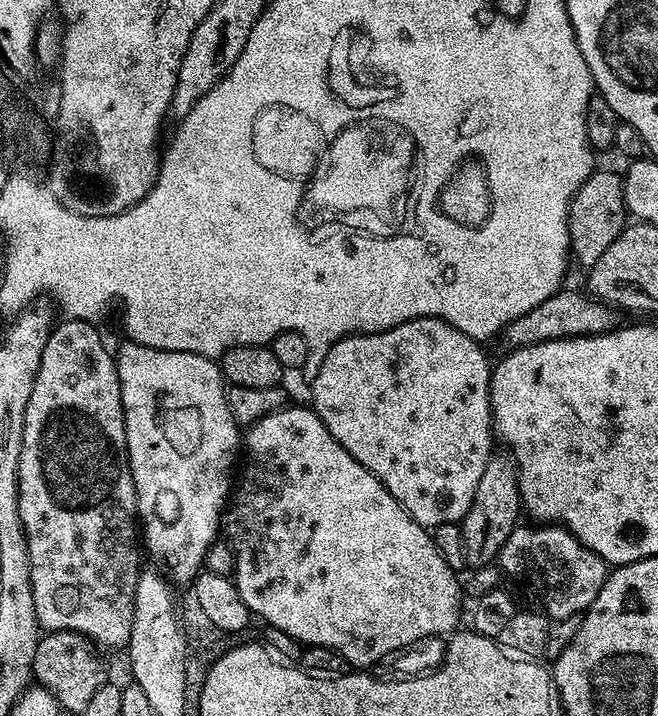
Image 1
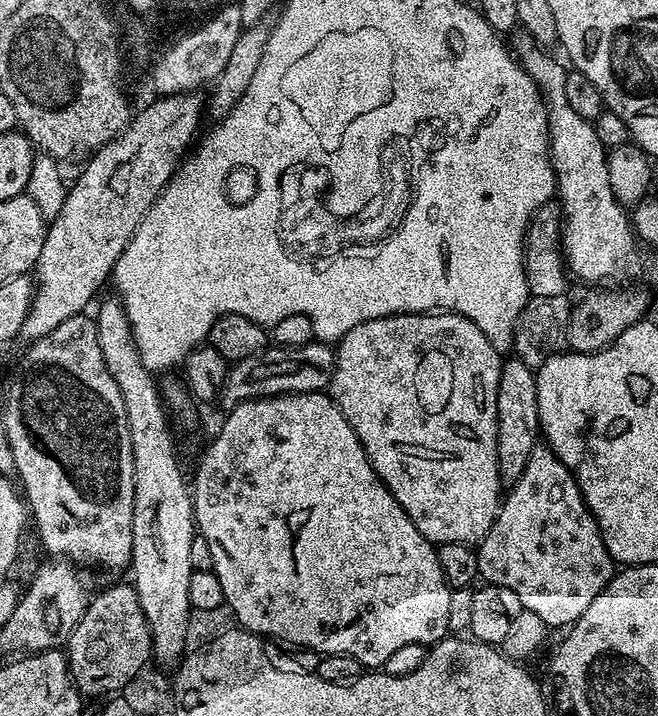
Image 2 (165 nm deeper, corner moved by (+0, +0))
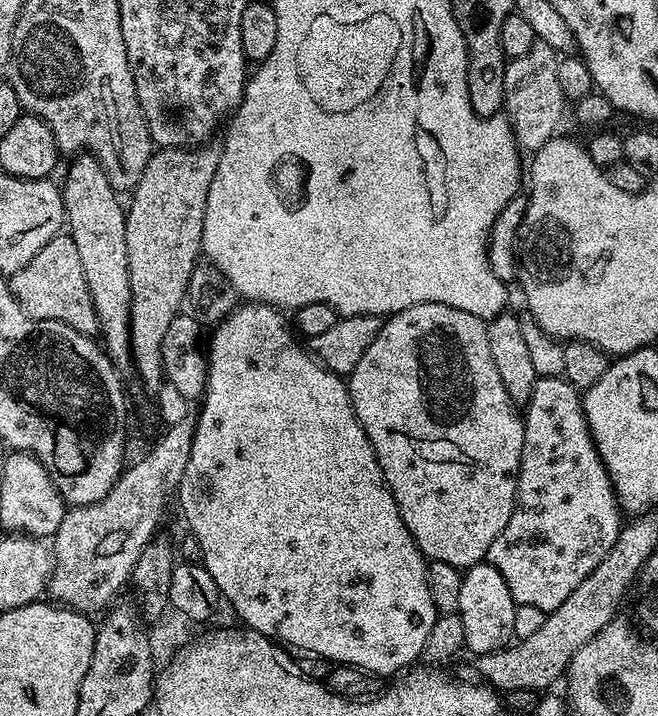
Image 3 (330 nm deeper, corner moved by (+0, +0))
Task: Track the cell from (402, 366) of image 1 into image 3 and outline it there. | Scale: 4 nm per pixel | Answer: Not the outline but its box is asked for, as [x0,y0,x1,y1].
[346,304,524,570]

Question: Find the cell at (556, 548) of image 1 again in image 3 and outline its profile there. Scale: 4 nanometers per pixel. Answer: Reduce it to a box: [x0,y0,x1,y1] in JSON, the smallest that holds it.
[486,375,622,614]

